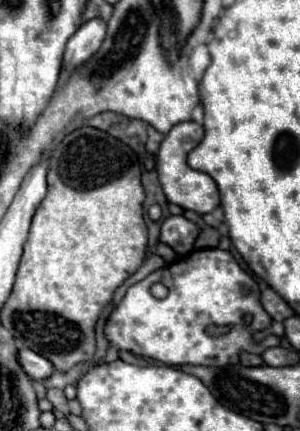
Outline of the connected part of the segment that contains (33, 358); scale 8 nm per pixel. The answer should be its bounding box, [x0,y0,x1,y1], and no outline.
[18,349,54,381]

